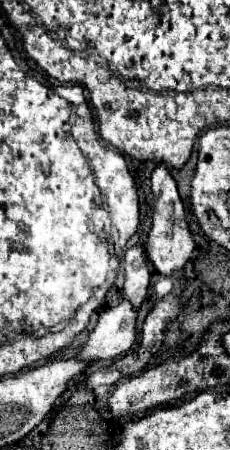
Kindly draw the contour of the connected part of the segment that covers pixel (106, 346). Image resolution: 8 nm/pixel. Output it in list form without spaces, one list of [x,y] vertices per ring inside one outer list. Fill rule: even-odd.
[[[122,301],[120,305],[100,313],[100,321],[90,333],[88,345],[80,349],[76,359],[116,359],[132,349],[136,343],[136,317],[138,313],[130,301]]]

